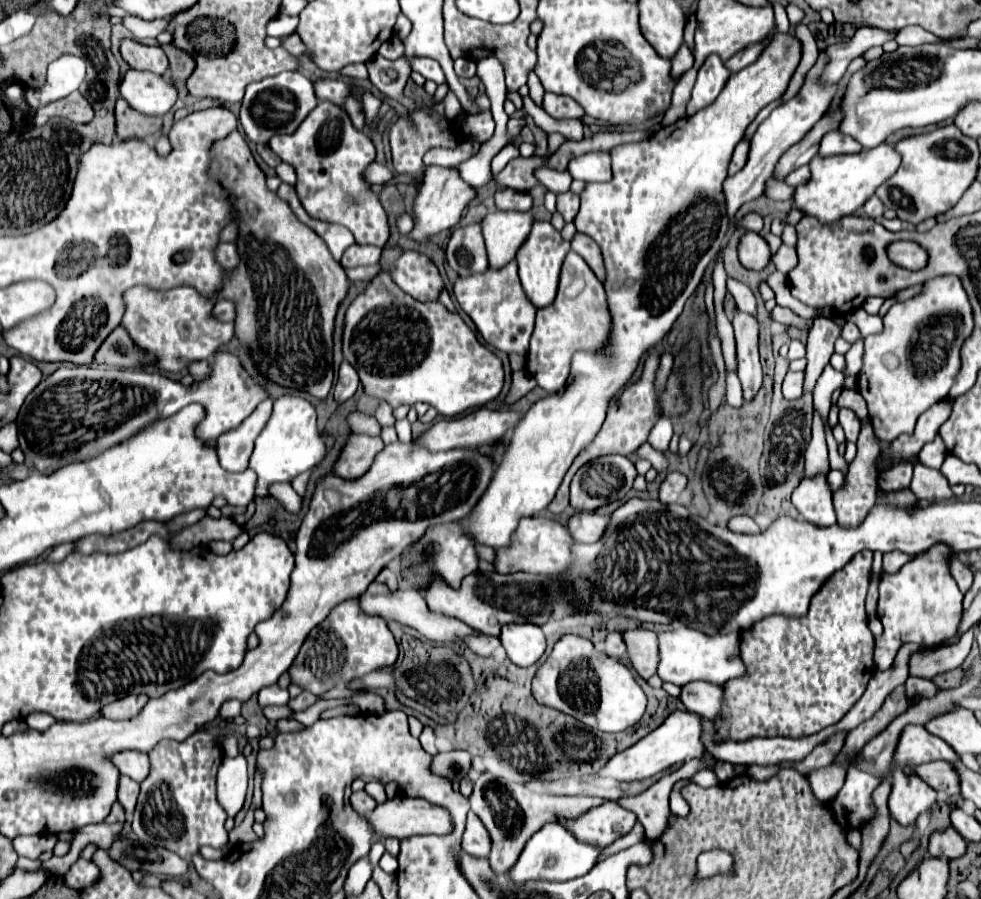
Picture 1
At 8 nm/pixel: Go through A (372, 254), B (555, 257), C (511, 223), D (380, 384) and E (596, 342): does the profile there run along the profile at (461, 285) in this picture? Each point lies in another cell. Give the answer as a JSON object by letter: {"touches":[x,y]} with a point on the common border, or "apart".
{"A":"apart","B":{"touches":[522,288]},"C":{"touches":[502,266]},"D":{"touches":[491,347]},"E":{"touches":[531,333]}}

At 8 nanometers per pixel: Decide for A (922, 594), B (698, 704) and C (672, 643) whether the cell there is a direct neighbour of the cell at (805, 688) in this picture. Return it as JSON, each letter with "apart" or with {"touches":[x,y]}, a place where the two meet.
{"A":{"touches":[874,655]},"B":{"touches":[722,706]},"C":{"touches":[741,660]}}

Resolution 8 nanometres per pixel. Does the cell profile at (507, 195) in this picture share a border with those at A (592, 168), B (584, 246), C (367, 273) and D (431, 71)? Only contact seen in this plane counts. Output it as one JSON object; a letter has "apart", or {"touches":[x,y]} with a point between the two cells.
{"A":"apart","B":"apart","C":"apart","D":"apart"}

